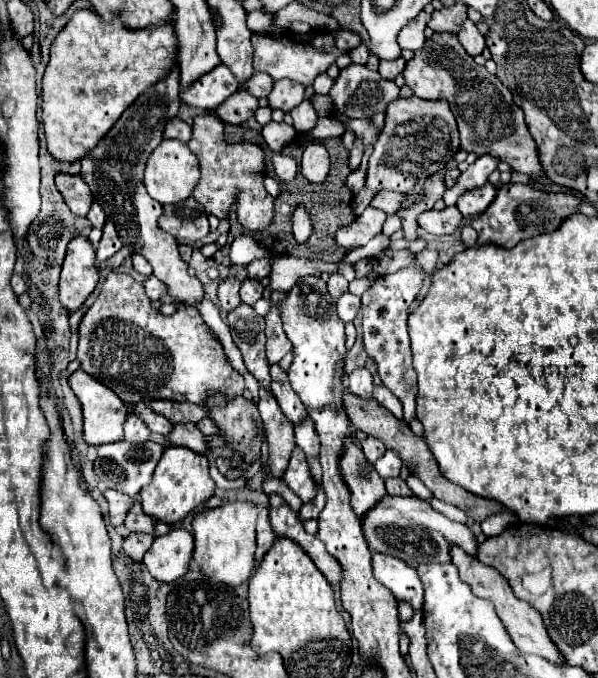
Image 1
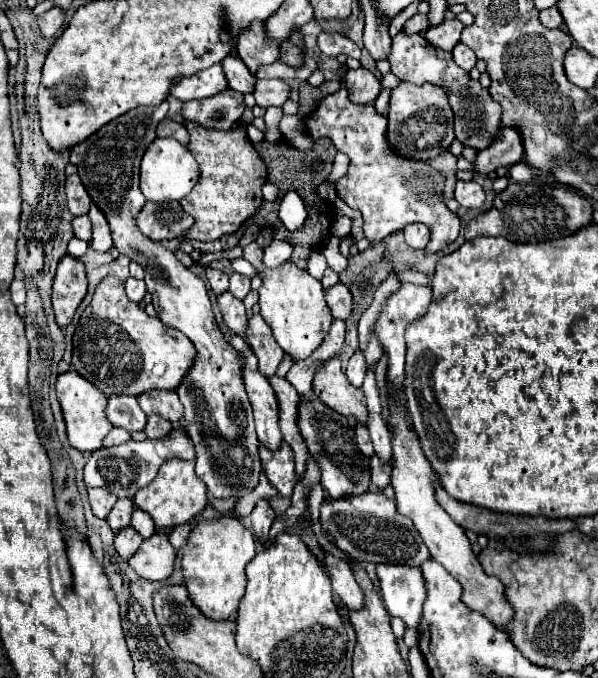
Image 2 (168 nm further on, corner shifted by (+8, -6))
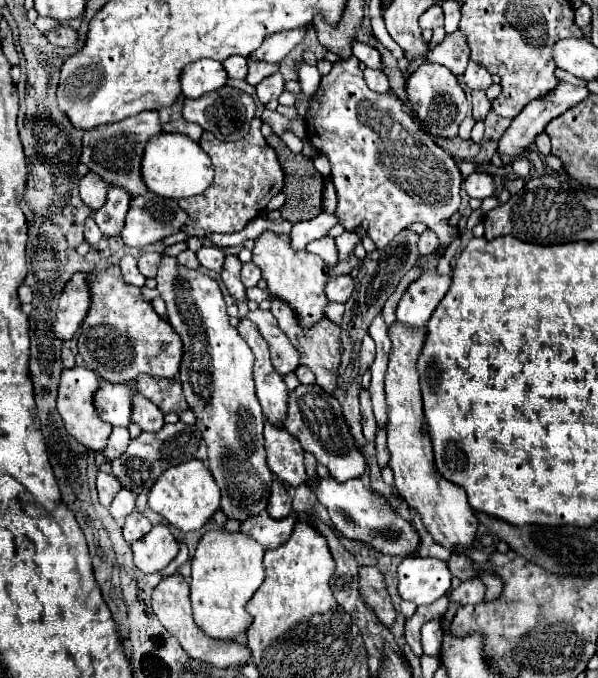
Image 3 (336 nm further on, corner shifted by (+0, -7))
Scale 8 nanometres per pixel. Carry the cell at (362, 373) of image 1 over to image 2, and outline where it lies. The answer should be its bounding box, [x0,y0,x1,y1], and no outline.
[346,350,366,386]

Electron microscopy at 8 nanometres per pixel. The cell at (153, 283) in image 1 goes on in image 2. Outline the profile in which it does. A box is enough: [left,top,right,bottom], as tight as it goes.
[124,278,146,302]

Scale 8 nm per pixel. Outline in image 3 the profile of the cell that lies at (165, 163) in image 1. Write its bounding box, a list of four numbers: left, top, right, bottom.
[142,133,214,199]

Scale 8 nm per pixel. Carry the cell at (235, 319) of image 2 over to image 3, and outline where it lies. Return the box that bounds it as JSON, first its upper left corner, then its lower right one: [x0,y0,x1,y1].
[220,255,246,301]

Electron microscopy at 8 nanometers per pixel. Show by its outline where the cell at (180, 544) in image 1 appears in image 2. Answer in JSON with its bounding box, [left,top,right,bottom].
[128,532,176,582]

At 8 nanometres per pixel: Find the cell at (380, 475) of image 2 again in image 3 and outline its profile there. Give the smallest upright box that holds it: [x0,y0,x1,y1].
[376,429,390,469]

